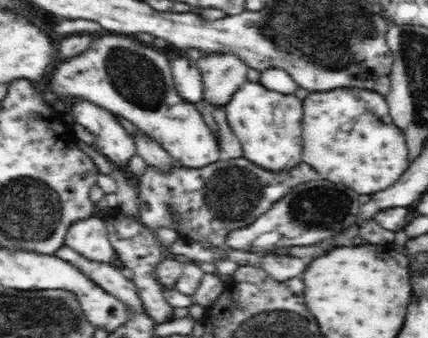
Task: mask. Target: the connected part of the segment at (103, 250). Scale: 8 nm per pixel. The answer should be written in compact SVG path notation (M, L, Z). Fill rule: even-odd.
M97 215L75 221L65 235L65 246L75 250L85 259L119 265L115 249L107 235L107 222Z

